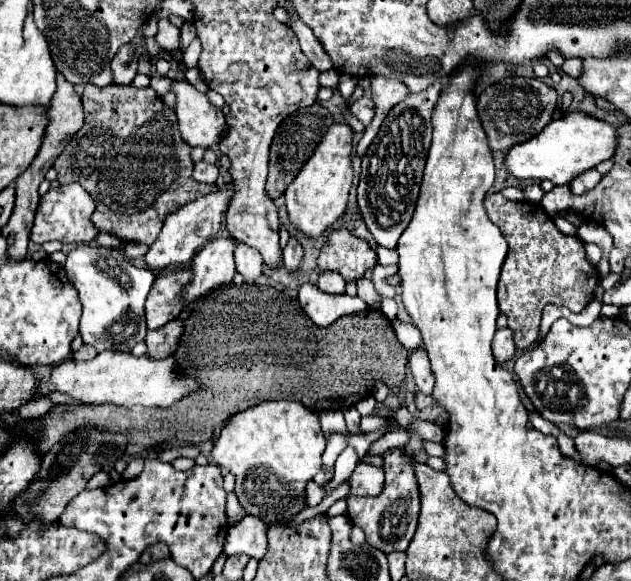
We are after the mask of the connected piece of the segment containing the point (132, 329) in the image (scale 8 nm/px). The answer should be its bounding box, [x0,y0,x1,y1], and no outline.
[64,245,154,351]

